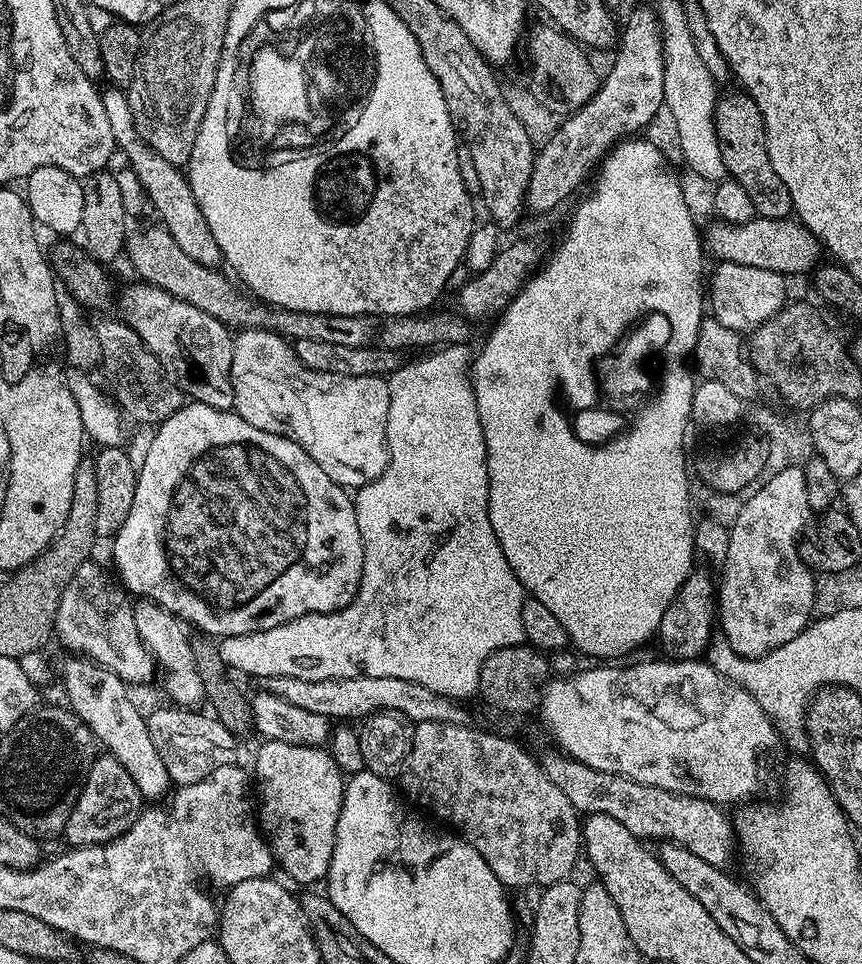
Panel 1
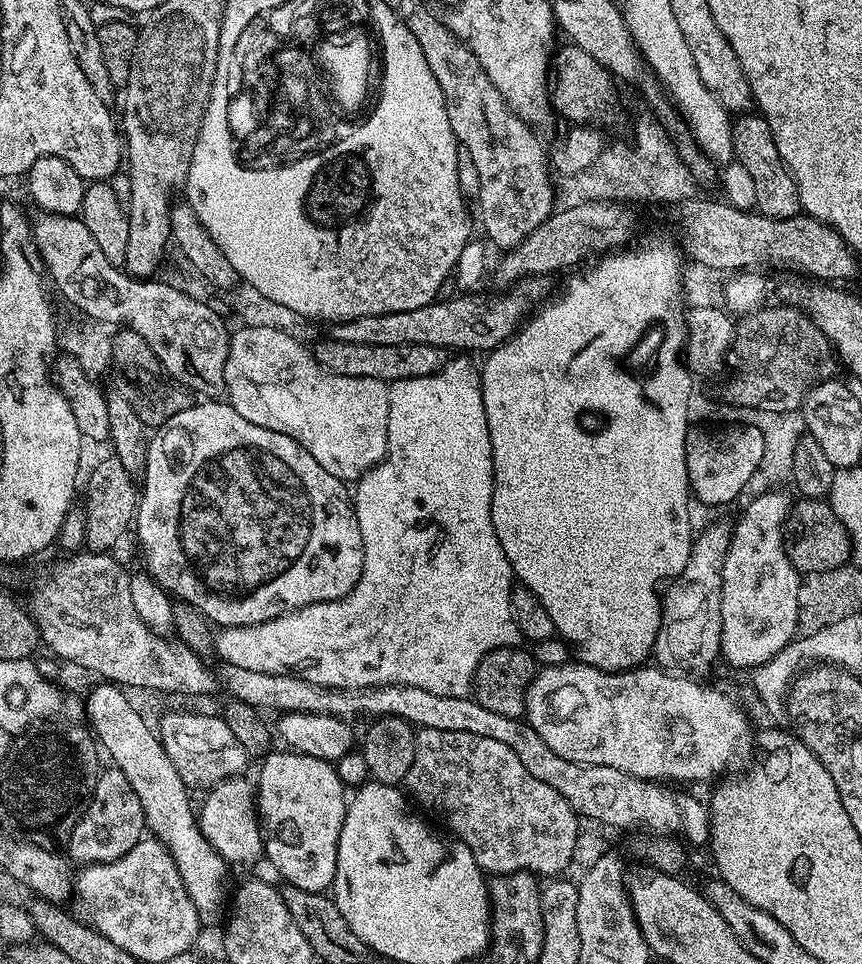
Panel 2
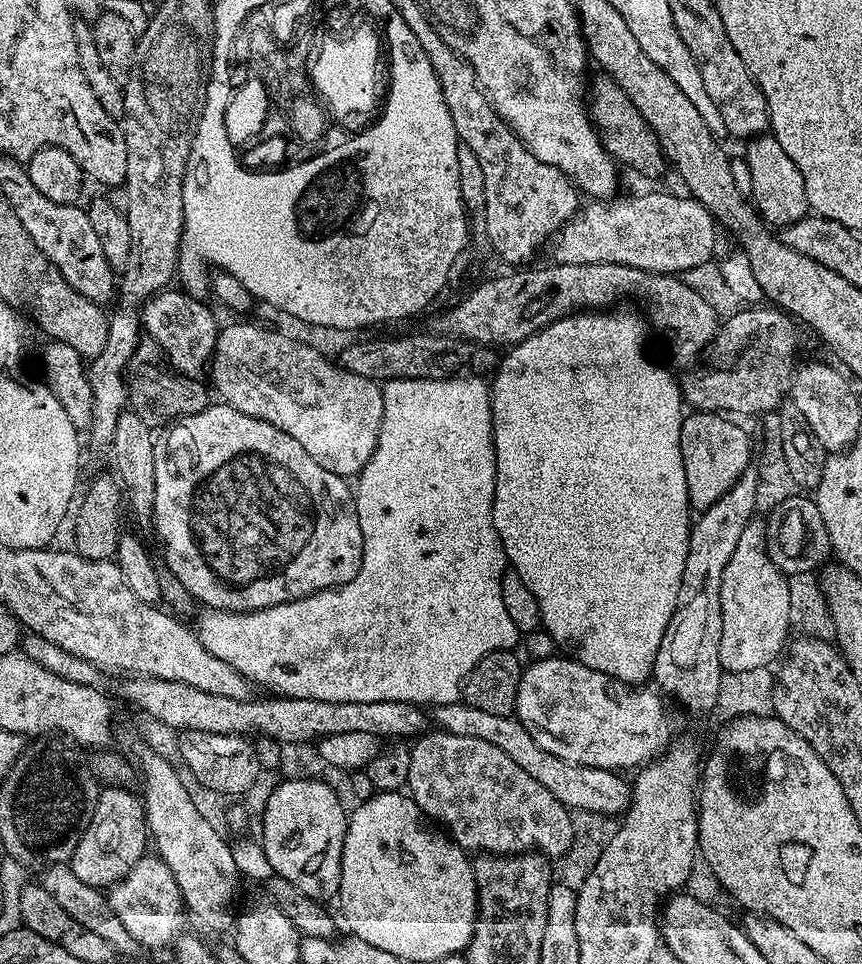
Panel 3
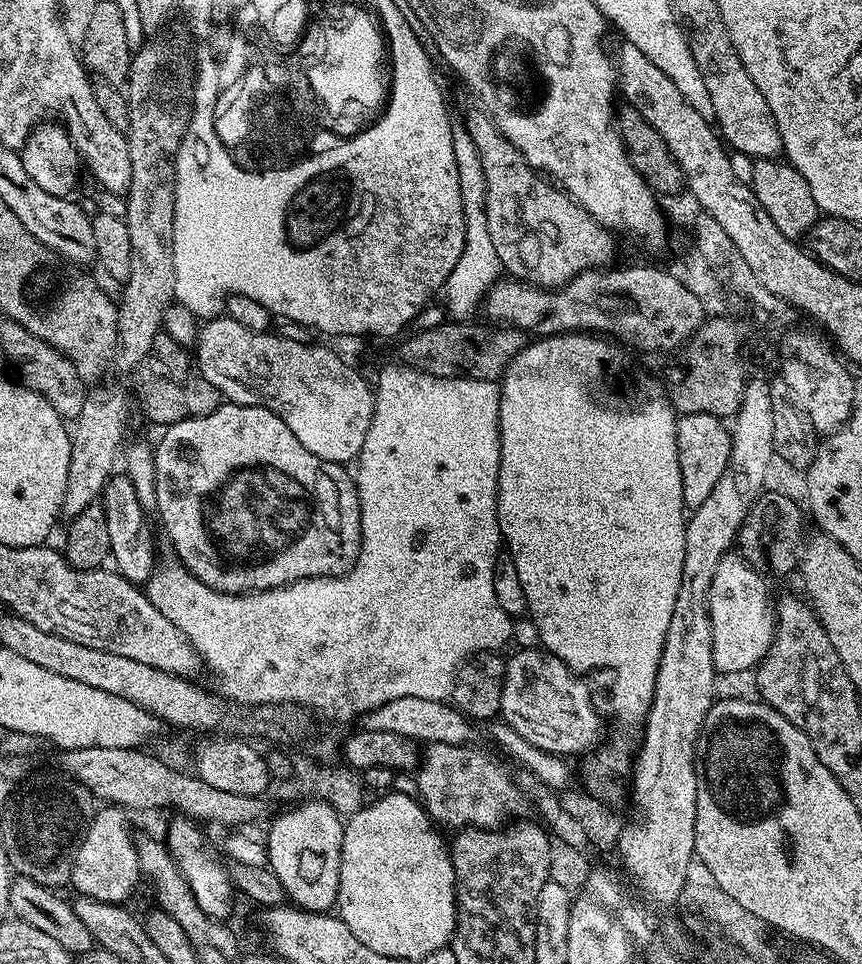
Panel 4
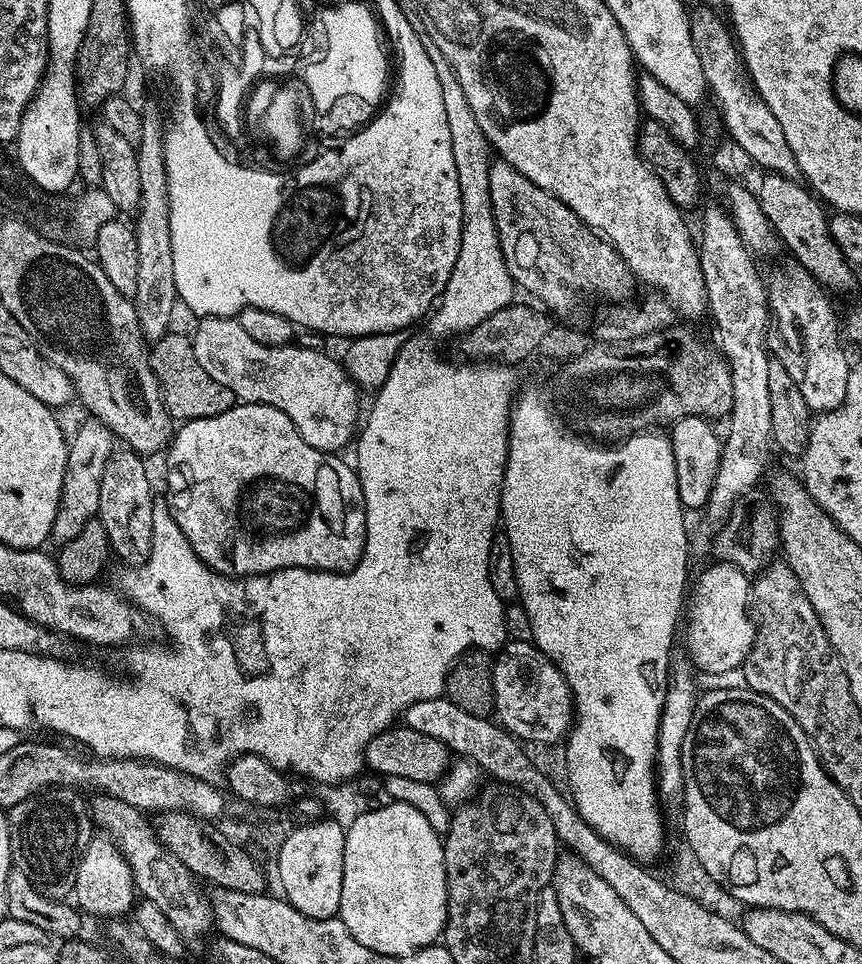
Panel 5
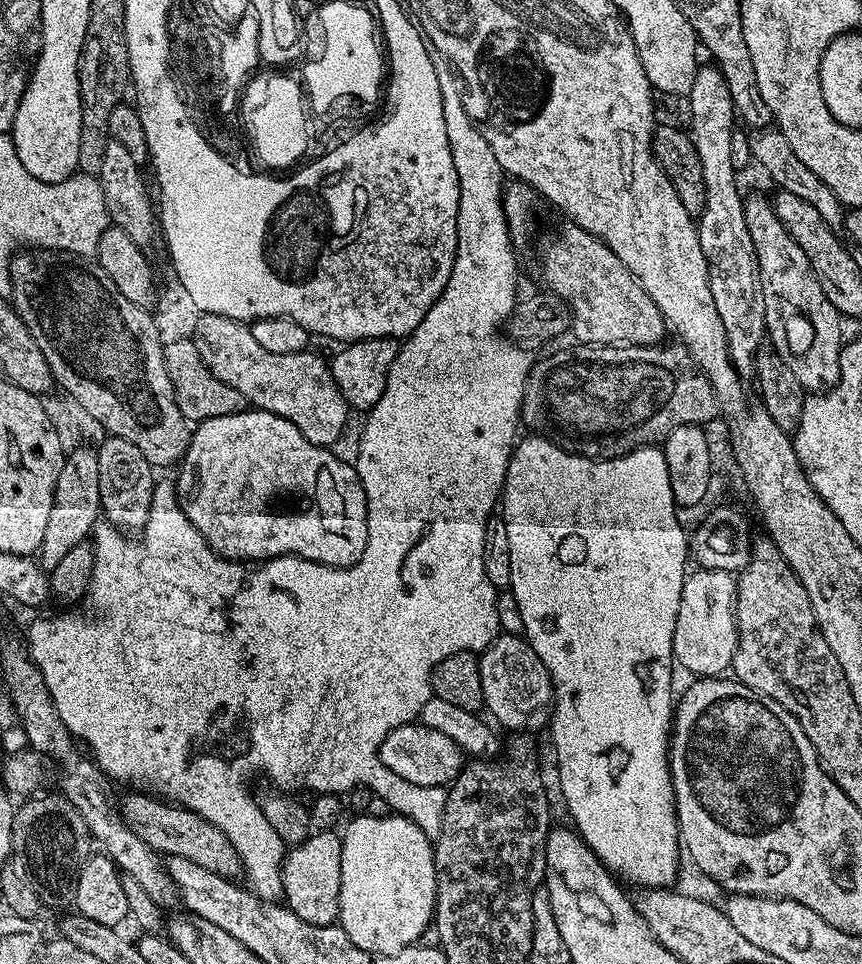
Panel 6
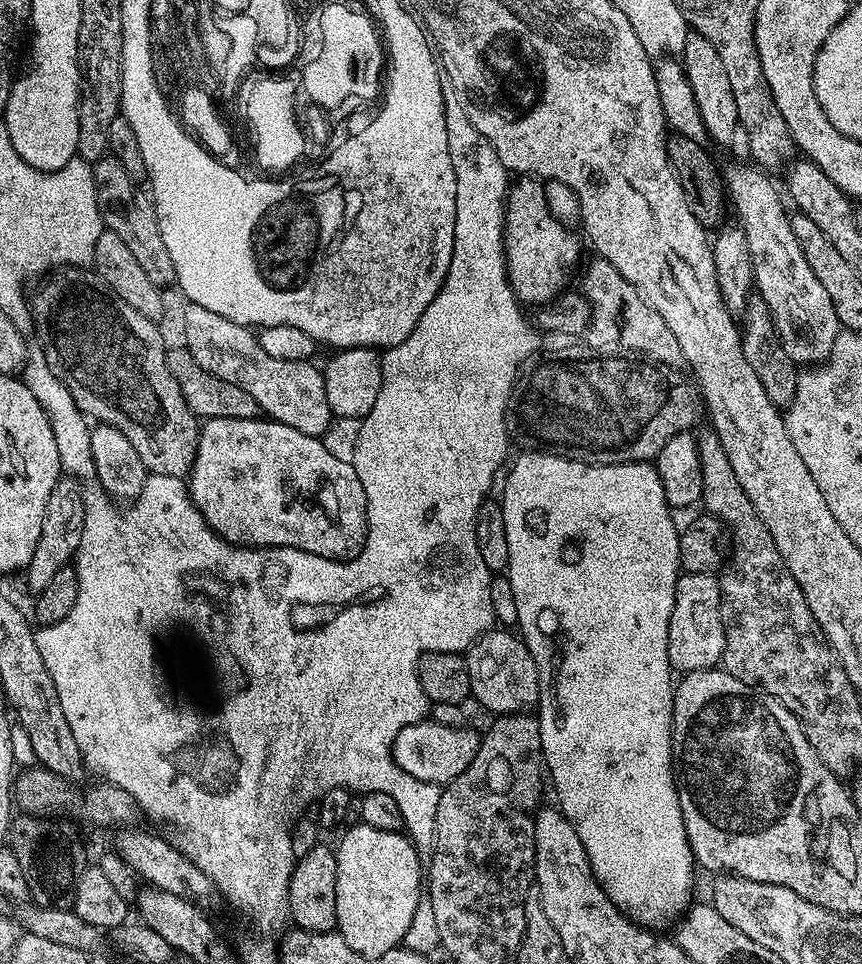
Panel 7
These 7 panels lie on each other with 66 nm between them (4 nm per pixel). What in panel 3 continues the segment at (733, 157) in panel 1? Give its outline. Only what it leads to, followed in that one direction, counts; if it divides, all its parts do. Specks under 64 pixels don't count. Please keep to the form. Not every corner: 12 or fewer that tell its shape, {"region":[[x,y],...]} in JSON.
{"region":[[771,134],[753,136],[750,200],[783,230],[809,215],[806,182]]}

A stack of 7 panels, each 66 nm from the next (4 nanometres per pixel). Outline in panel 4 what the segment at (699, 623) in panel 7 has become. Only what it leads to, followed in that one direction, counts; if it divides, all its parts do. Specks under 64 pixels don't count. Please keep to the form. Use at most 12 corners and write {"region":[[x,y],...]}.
{"region":[[739,554],[718,562],[708,613],[717,673],[744,672],[776,636],[774,596]]}

